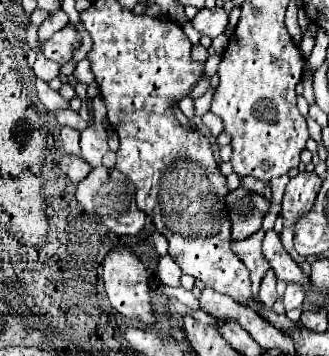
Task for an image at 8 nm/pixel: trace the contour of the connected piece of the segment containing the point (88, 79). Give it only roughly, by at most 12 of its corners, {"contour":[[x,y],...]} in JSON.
{"contour":[[83,59],[76,64],[76,79],[91,84],[95,80],[90,62]]}

